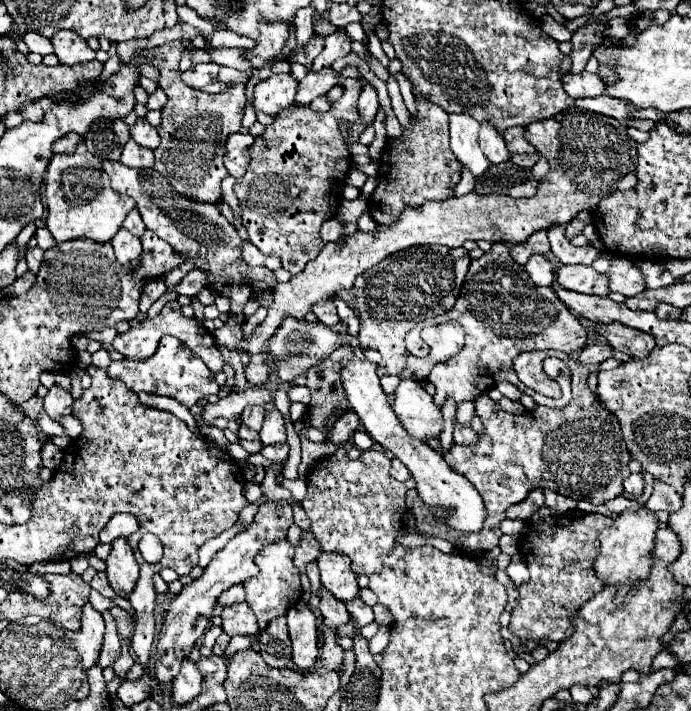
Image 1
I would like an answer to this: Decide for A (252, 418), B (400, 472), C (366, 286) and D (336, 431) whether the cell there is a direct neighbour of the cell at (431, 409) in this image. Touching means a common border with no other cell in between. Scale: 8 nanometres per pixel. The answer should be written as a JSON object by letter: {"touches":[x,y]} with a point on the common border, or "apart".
{"A":"apart","B":"apart","C":{"touches":[411,379]},"D":"apart"}

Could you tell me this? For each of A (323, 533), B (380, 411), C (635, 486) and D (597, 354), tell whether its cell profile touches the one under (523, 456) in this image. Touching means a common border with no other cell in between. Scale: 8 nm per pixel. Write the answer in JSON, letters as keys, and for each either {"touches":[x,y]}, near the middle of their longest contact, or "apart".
{"A":{"touches":[405,500]},"B":{"touches":[475,489]},"C":{"touches":[623,481]},"D":{"touches":[582,363]}}

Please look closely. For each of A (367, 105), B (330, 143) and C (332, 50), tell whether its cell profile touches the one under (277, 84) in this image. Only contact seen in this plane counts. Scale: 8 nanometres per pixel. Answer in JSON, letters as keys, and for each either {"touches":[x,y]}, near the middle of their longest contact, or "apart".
{"A":"apart","B":{"touches":[284,109]},"C":"apart"}

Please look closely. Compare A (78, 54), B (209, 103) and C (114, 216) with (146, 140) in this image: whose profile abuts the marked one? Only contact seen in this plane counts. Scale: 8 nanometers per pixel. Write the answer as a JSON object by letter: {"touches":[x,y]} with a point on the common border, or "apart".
{"A":"apart","B":{"touches":[159,137]},"C":"apart"}

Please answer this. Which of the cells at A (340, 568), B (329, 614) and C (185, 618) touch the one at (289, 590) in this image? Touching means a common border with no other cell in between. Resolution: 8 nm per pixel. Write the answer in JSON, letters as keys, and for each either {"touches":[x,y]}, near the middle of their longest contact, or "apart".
{"A":"apart","B":"apart","C":{"touches":[255,556]}}

